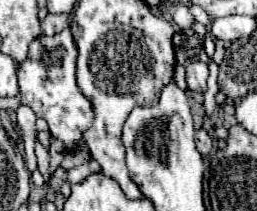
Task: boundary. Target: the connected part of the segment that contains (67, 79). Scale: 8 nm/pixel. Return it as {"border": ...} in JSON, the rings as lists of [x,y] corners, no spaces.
{"border":[[[63,29],[53,37],[39,35],[31,41],[27,59],[17,65],[21,103],[29,105],[37,117],[43,117],[47,121],[51,137],[63,141],[65,151],[83,149],[83,133],[89,129],[89,125],[93,125],[93,105],[81,93],[75,81],[75,67],[77,45],[73,41],[71,29]]]}

